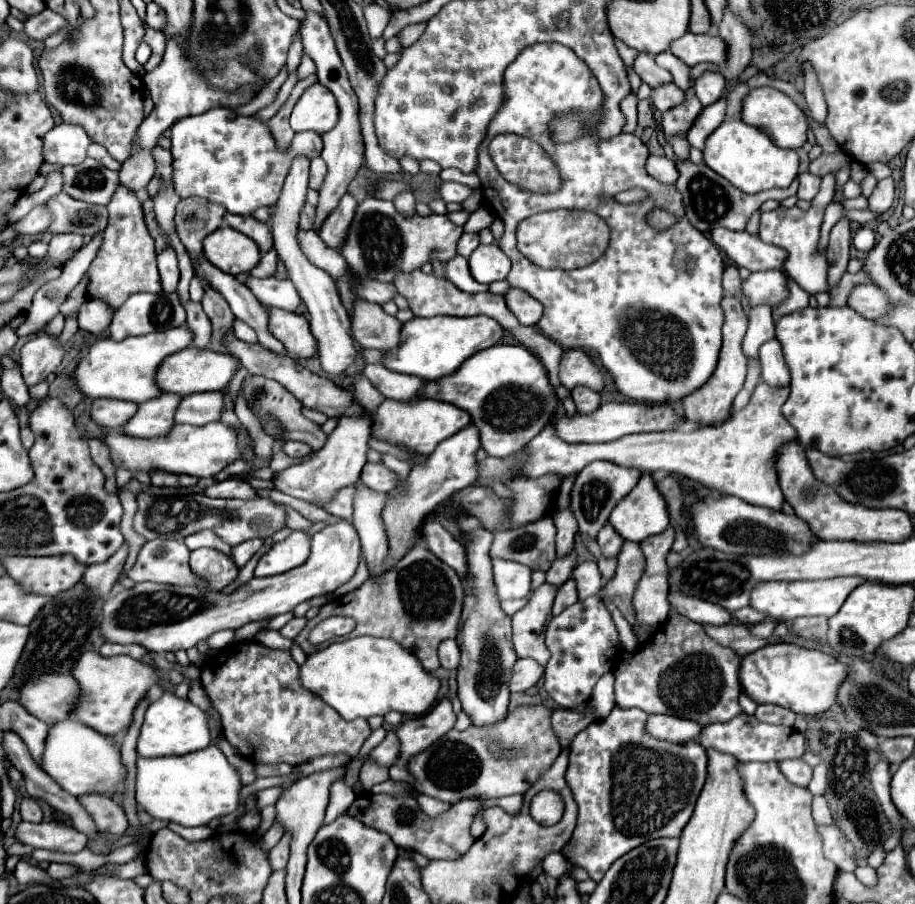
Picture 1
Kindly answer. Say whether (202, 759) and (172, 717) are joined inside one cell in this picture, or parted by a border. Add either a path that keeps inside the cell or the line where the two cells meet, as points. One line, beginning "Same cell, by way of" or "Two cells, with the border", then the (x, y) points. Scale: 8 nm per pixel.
Two cells, with the border (138, 757), (156, 758), (174, 755), (185, 755), (189, 754), (189, 752), (196, 752), (197, 750), (205, 749), (212, 743)

